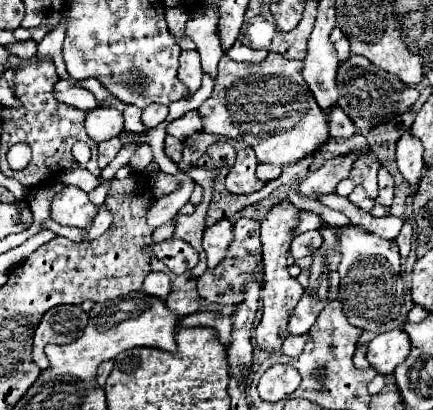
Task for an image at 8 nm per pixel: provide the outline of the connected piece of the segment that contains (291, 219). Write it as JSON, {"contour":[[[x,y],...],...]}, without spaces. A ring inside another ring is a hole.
{"contour":[[[291,203],[275,205],[265,219],[261,221],[261,243],[263,243],[263,263],[265,263],[265,283],[263,283],[263,317],[261,323],[255,327],[255,341],[257,347],[267,353],[279,353],[283,341],[289,337],[287,323],[291,311],[297,307],[299,299],[303,297],[303,287],[287,273],[287,253],[293,241],[291,227],[297,225],[297,211]]]}

